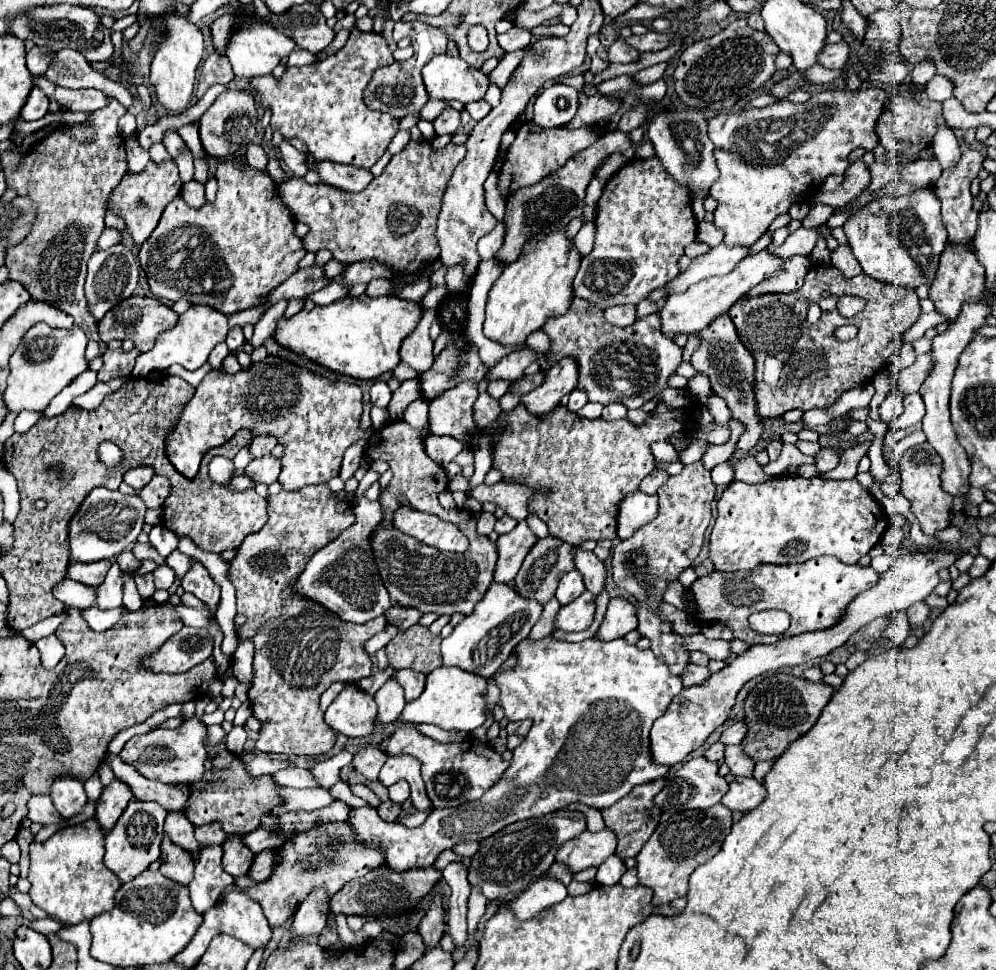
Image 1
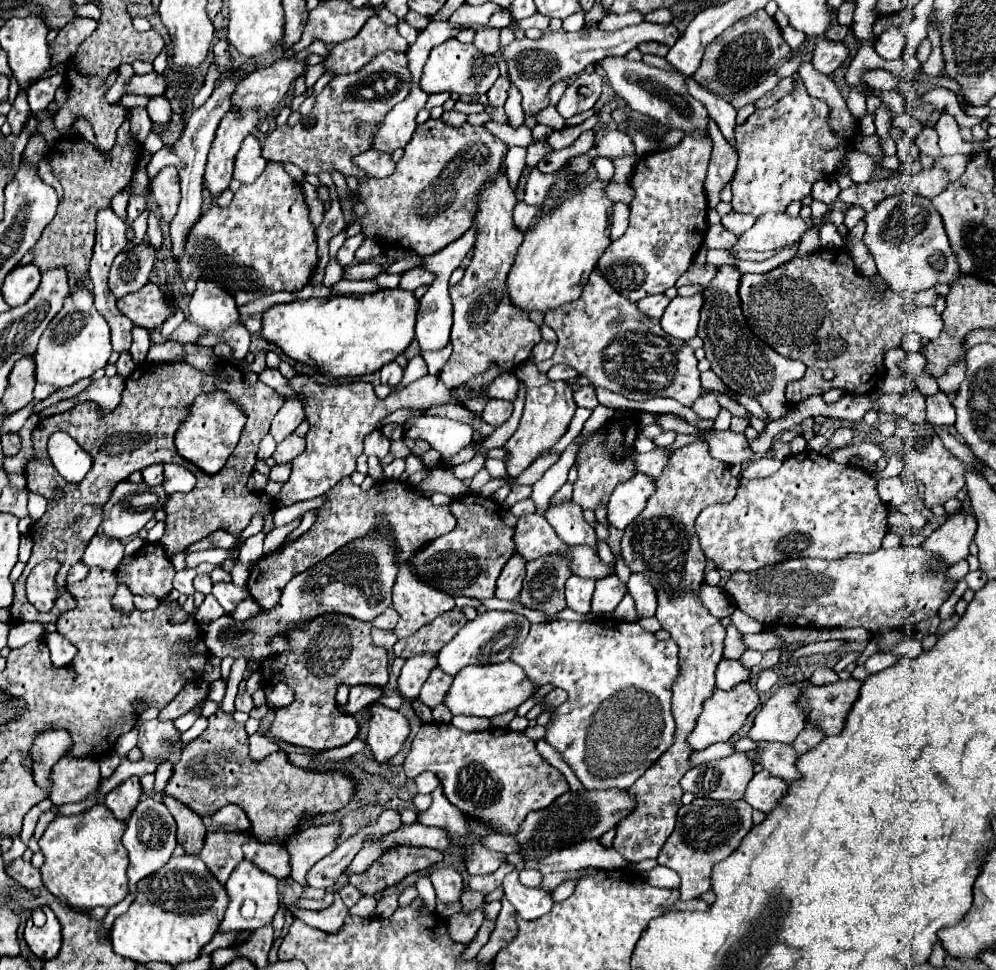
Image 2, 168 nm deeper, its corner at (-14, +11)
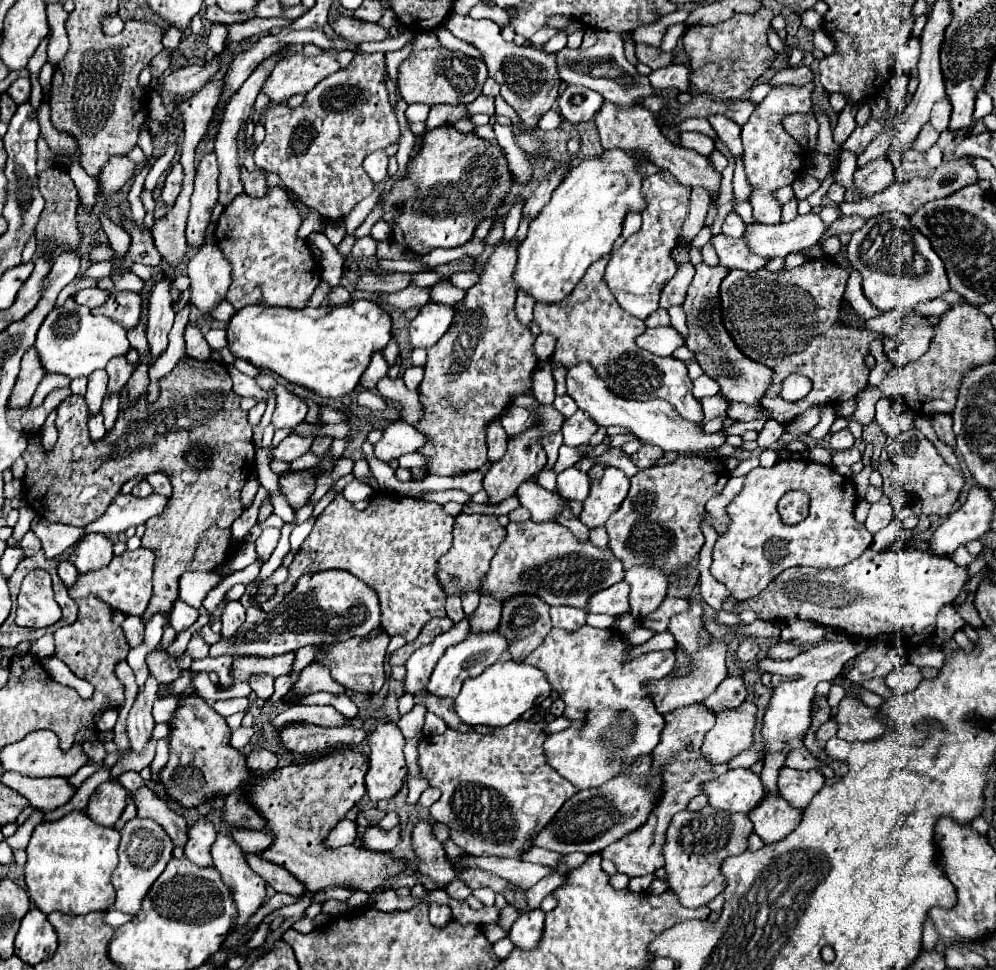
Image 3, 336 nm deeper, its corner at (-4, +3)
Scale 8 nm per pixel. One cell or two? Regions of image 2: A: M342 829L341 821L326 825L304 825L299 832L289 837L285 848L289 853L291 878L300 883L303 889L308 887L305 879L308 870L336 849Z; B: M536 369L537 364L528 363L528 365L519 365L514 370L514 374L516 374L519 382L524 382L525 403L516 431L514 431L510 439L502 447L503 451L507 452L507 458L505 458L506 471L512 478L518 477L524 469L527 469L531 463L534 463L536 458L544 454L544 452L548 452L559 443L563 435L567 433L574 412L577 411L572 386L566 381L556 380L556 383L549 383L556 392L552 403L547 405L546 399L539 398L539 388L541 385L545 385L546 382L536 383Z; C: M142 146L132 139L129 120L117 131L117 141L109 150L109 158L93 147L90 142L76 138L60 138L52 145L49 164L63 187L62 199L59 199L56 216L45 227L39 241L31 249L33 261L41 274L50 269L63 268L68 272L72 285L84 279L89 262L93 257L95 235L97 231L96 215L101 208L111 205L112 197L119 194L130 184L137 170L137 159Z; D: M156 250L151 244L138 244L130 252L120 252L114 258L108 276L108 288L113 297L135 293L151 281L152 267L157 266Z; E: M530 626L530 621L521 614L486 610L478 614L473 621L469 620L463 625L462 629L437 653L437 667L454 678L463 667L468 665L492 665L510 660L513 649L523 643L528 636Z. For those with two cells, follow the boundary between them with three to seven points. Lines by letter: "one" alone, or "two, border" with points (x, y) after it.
A: one
B: one
C: one
D: one
E: one

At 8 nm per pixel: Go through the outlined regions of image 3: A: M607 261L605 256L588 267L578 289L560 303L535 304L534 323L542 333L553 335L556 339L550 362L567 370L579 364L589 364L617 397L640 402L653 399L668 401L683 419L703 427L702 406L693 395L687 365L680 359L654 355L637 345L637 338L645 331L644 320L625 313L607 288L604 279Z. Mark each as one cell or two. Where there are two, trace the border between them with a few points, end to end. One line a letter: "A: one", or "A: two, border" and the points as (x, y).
A: one

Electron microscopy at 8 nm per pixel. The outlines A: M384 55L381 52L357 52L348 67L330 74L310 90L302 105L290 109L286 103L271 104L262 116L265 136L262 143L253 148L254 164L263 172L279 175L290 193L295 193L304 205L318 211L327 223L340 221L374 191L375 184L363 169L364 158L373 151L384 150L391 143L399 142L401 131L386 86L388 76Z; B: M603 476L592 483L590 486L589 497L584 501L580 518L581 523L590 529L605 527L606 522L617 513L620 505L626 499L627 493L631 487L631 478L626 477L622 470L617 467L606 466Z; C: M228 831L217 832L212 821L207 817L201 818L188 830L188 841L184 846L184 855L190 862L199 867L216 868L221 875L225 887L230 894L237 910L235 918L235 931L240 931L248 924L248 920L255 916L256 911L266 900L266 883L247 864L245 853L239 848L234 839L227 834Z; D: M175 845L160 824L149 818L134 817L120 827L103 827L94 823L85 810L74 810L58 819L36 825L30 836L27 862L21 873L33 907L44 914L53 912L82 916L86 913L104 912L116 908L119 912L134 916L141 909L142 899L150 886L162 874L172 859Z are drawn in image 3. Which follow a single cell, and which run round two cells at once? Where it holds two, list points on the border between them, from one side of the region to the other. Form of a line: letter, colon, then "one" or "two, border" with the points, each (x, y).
A: one
B: one
C: two, border (217, 832), (210, 849), (211, 861), (214, 867)
D: two, border (119, 827), (120, 840), (116, 850), (118, 862), (110, 877), (115, 891), (113, 907)

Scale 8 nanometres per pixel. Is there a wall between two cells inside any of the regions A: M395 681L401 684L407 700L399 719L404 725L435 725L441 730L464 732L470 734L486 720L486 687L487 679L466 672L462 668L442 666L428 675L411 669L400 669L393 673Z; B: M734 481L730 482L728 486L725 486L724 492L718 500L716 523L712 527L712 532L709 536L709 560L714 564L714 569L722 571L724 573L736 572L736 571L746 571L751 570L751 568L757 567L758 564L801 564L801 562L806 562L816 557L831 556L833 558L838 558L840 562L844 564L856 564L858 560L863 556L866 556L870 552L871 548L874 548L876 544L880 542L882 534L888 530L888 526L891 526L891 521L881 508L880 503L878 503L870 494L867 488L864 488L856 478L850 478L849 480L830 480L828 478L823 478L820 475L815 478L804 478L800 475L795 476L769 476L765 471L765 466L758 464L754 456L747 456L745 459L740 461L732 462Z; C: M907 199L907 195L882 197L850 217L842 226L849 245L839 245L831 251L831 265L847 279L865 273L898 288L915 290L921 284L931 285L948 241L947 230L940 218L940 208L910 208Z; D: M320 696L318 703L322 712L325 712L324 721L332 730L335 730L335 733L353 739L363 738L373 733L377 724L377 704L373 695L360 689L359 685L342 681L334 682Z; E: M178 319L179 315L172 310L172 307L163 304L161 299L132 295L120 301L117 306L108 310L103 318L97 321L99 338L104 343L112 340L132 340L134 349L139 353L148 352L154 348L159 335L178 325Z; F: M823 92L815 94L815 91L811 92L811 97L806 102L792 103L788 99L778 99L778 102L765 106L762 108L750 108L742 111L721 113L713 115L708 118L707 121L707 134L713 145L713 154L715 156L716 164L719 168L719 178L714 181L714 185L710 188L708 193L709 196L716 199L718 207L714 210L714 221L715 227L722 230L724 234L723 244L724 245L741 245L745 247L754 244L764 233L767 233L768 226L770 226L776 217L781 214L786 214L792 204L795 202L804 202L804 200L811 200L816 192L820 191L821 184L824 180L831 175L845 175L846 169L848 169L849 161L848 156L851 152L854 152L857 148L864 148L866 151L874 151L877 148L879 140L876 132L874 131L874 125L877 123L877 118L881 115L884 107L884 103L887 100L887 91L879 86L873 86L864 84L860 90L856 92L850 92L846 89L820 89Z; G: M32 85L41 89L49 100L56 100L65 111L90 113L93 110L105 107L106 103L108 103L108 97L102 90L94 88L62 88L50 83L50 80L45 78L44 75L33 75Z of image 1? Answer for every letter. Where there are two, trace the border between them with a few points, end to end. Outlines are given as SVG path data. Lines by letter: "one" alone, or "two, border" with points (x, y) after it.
A: two, border (426, 675), (423, 689), (415, 698), (407, 701)
B: two, border (772, 477), (761, 483), (749, 483), (735, 479)
C: two, border (849, 245), (848, 247), (863, 272)
D: two, border (346, 683), (326, 707), (325, 711)
E: one
F: one
G: one

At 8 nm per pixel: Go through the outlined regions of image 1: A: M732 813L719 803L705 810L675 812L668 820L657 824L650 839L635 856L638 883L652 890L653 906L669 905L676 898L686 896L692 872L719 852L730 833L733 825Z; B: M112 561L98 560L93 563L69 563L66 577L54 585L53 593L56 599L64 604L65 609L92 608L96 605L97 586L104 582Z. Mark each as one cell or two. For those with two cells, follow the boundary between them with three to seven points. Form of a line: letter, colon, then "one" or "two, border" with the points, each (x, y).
A: one
B: two, border (66, 577), (81, 583), (96, 588)

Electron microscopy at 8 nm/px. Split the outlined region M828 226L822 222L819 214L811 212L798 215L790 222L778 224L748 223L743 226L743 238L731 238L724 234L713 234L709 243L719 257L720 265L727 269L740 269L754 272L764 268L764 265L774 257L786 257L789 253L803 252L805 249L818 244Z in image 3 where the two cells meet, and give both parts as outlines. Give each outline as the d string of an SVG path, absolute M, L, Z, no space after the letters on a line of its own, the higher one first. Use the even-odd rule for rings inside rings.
M811 212L798 215L790 222L744 224L743 240L751 253L769 261L818 244L827 227L819 214Z
M713 234L709 241L719 257L720 265L727 269L754 272L764 268L768 260L751 253L743 238L731 238L724 234Z

